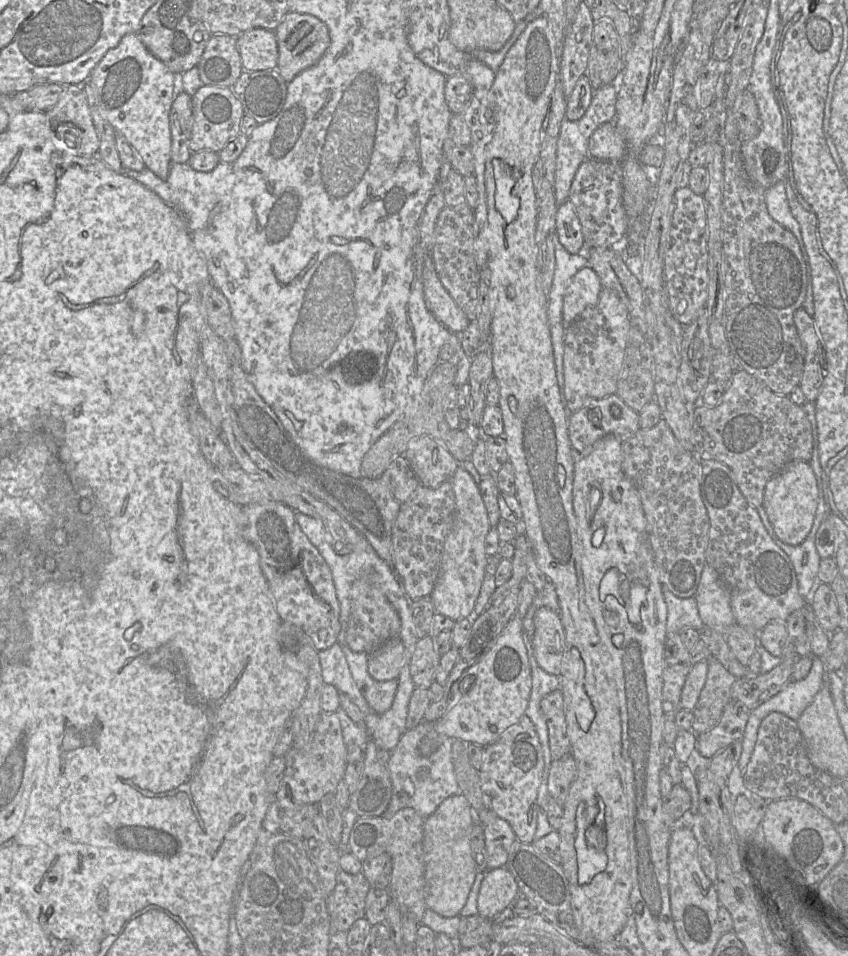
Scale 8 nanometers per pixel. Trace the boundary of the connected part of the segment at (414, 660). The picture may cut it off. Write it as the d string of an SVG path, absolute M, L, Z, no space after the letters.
M420 638L410 660L410 675L418 688L429 689L439 666L440 655L435 650L434 638Z

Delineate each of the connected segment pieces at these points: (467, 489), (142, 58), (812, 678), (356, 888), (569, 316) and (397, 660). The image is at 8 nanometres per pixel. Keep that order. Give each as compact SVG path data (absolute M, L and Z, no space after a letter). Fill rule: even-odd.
M459 466L450 478L455 494L453 526L443 546L440 573L430 595L437 613L458 621L472 617L486 574L485 539L490 529L487 510L472 476Z
M129 33L121 38L116 47L106 52L89 78L103 117L117 134L121 134L136 150L145 167L161 179L168 177L172 165L169 113L175 96L181 91L180 76L181 74L172 73L163 62L150 53L137 33Z
M812 656L812 666L807 674L807 676L795 683L788 683L784 688L782 688L776 695L762 703L760 706L751 710L750 716L748 718L743 736L741 738L742 751L741 755L731 771L729 777L726 779L727 788L731 794L731 797L736 797L745 792L750 792L744 785L743 773L750 761L751 755L753 753L755 743L757 740L758 728L762 720L772 712L782 713L785 716L797 721L802 715L803 711L808 707L808 705L813 701L816 694L819 692L823 684L825 683L826 670L819 656Z
M338 871L335 887L327 897L332 933L347 932L356 920L365 916L365 900L370 888L362 872L353 875Z
M590 266L581 268L569 281L563 296L562 320L564 329L587 308L594 306L603 286Z
M396 637L371 653L368 657L368 672L379 682L398 679L405 663L405 647Z

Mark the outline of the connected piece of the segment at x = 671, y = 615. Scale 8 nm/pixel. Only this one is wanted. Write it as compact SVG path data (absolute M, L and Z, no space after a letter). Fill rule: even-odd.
M662 587L662 593L667 605L667 633L678 633L685 627L697 630L703 628L704 624L699 616L694 597L677 597L667 587Z

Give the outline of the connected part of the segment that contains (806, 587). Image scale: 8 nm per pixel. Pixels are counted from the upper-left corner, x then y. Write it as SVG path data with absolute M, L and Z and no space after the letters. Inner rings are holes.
M823 495L819 496L818 507L815 513L812 528L805 540L798 545L790 545L781 541L770 523L763 506L756 507L760 519L772 540L789 557L795 570L798 581L798 592L805 599L817 578L820 556L815 547L815 535L822 522L822 516L826 510Z

